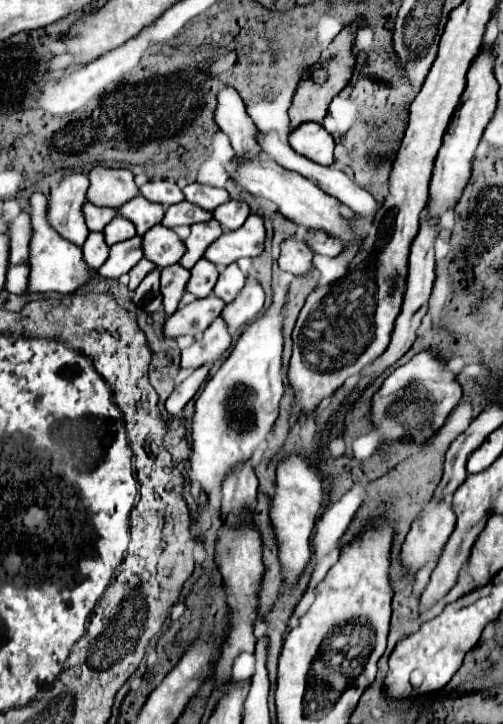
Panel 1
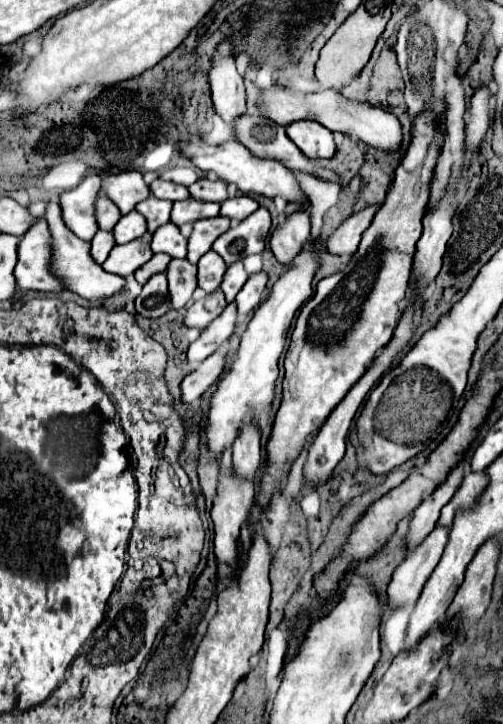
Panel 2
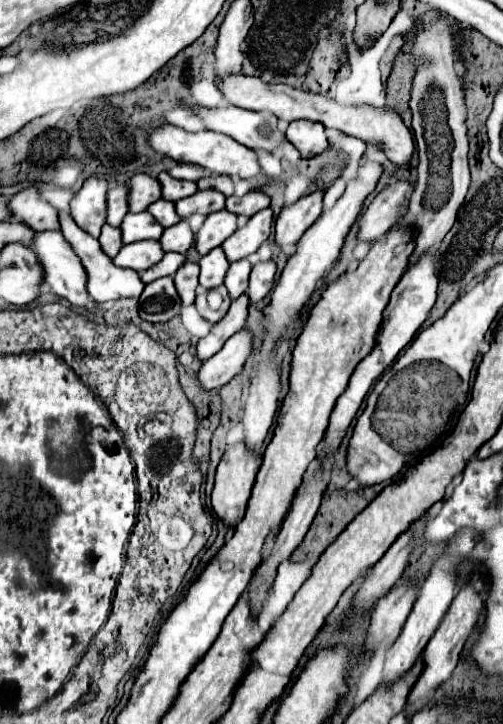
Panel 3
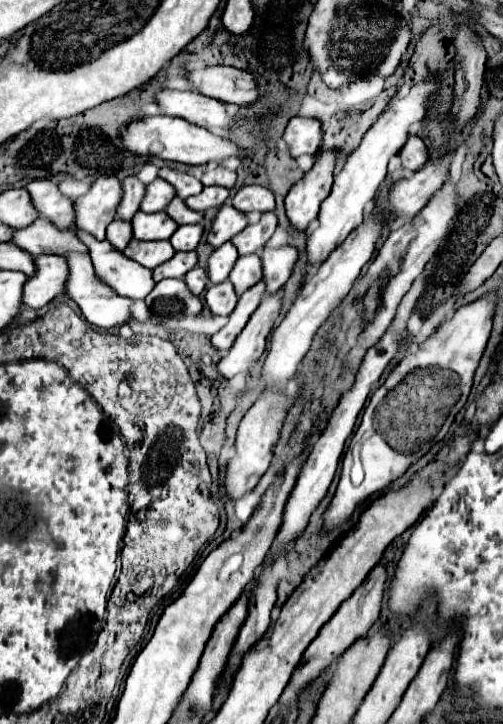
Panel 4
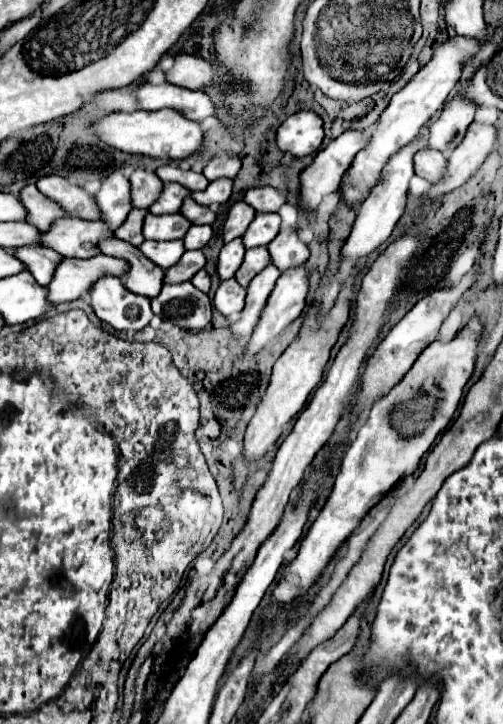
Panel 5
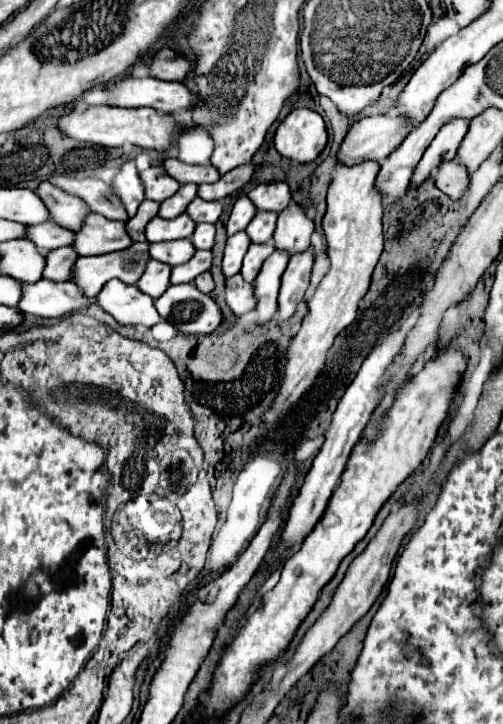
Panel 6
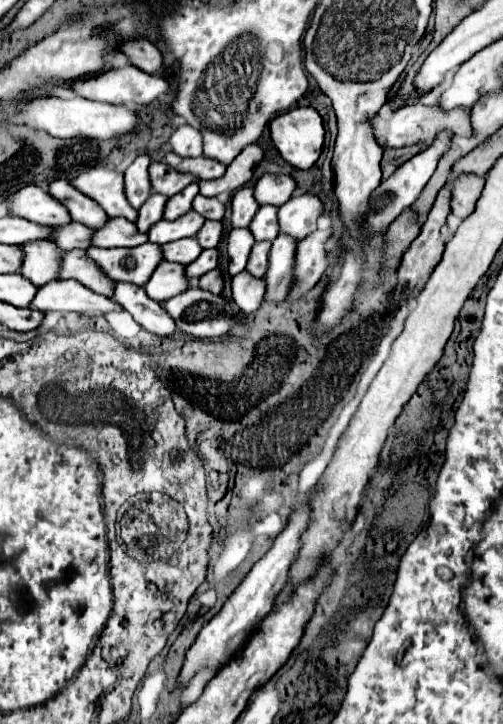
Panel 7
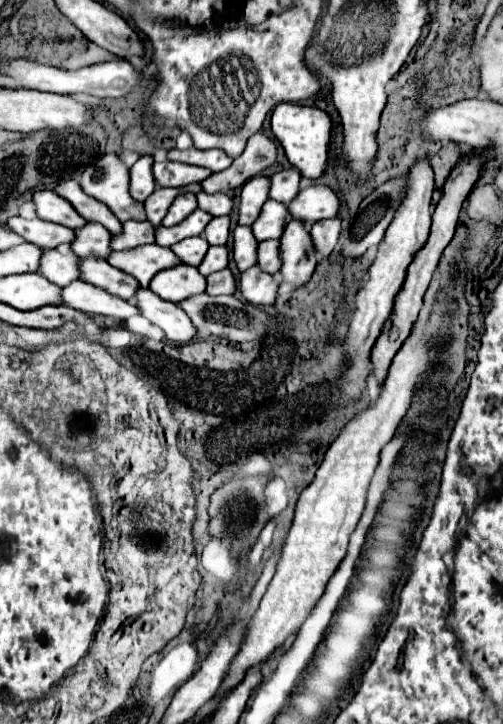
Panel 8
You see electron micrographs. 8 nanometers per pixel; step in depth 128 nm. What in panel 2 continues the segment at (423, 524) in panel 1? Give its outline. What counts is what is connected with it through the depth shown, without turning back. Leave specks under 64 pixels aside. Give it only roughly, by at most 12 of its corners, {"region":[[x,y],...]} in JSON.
{"region":[[436,526],[388,584],[388,608],[418,600],[448,542]]}

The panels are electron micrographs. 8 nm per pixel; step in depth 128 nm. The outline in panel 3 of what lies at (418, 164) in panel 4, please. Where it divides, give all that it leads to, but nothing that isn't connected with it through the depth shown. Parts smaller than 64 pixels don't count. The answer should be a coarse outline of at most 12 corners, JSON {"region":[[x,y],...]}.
{"region":[[230,74],[224,100],[276,118],[314,120],[380,144],[398,166],[414,138],[388,108],[340,106],[286,84]]}

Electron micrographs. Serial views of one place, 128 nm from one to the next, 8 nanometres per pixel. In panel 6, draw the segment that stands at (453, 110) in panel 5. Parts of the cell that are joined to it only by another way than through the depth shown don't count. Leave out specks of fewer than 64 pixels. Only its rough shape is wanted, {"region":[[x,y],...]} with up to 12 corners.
{"region":[[456,118],[440,128],[414,168],[410,188],[456,156],[468,122]]}

